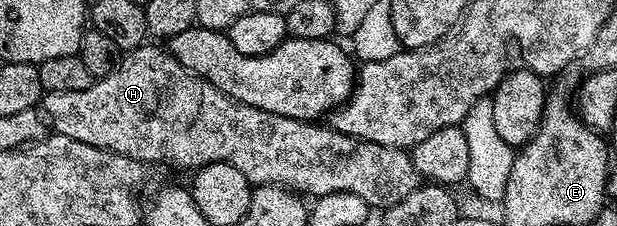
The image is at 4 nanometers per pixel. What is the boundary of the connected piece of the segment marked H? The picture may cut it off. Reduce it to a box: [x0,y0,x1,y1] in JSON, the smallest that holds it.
[43,42,419,210]

